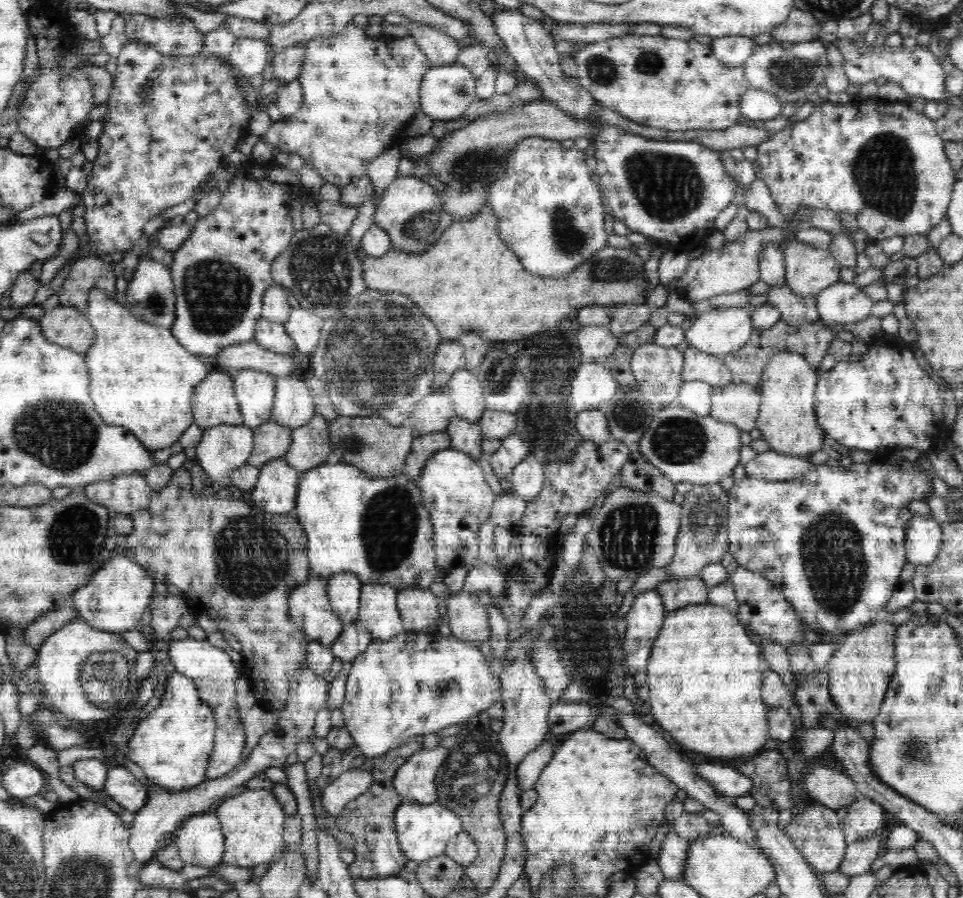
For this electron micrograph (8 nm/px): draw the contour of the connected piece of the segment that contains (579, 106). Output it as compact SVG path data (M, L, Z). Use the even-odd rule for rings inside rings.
M496 10L494 13L490 18L498 36L514 57L517 67L526 73L538 88L541 88L543 98L559 106L576 120L590 118L590 114L598 102L594 95L580 84L577 77L568 77L564 74L564 69L560 65L562 54L556 51L555 40L550 32L544 29L543 22L524 16L520 10Z

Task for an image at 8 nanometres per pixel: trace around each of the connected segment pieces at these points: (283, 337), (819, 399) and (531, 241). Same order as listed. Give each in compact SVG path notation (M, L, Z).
M263 317L256 322L254 340L264 349L278 354L290 354L297 350L283 323L272 322Z
M907 345L869 348L859 362L840 360L829 372L820 372L815 393L818 425L838 443L853 450L874 450L882 446L916 448L923 456L932 450L936 439L943 435L943 400L939 386L920 367L916 356Z
M532 136L512 149L505 157L502 174L490 184L483 212L498 215L500 239L518 254L528 272L538 276L567 275L607 245L600 184L588 172L585 153L577 148L565 149L559 141Z

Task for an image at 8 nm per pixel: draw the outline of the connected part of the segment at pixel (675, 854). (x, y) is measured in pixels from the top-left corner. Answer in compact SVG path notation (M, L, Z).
M669 832L656 860L664 877L682 881L689 856L689 843L674 832Z

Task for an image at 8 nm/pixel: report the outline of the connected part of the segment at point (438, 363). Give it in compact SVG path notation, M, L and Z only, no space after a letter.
M457 340L442 341L434 353L431 366L434 368L434 389L443 389L456 370L465 368L464 348Z

